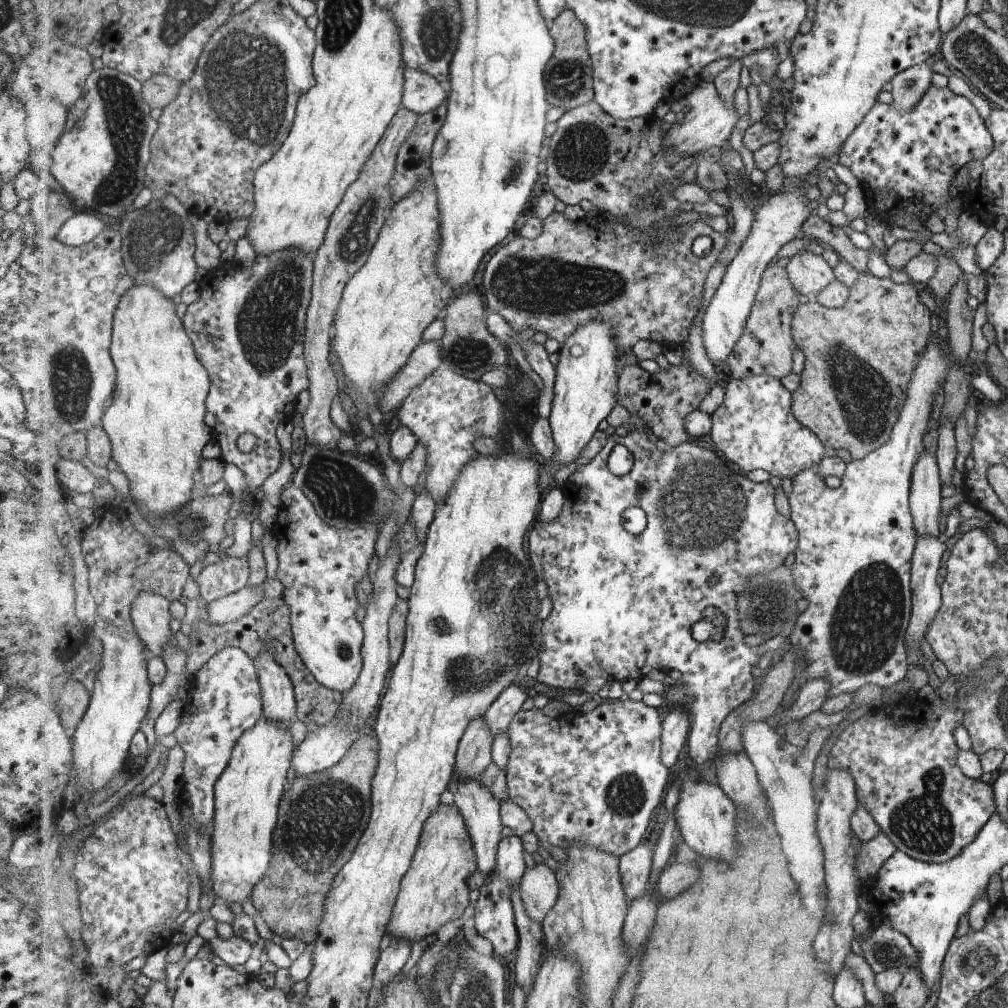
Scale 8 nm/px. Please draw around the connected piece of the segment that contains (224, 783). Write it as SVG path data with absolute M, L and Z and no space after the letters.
M262 718L245 732L233 750L229 766L216 784L216 816L211 837L213 866L206 869L222 902L245 904L266 876L273 858L274 831L287 774L294 756L290 726Z

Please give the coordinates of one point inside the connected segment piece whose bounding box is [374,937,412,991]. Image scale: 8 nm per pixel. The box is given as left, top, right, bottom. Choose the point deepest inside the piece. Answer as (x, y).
(393, 957)

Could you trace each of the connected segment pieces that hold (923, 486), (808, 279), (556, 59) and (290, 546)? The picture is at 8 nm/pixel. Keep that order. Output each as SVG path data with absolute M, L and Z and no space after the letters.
M925 450L912 468L912 486L909 491L909 504L912 520L916 524L917 536L939 534L939 470L935 456Z
M799 251L792 255L786 269L796 290L810 299L816 298L823 288L837 279L827 259L810 251Z
M565 9L551 25L556 51L548 64L547 82L549 102L565 111L589 104L595 99L594 66L588 46L588 29L576 12Z
M289 483L281 492L281 518L275 528L278 545L278 568L276 576L282 583L283 597L289 605L292 616L292 630L296 649L300 652L309 670L317 680L327 688L347 694L360 678L364 664L364 622L357 620L357 608L360 601L357 598L357 588L365 578L369 578L369 563L375 554L375 544L381 525L367 524L357 528L335 528L321 520L315 505L298 484Z

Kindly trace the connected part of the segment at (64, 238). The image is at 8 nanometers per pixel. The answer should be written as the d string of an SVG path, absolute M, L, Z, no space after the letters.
M79 211L63 224L57 238L67 246L83 246L97 238L106 228L108 228L107 223L97 214Z

